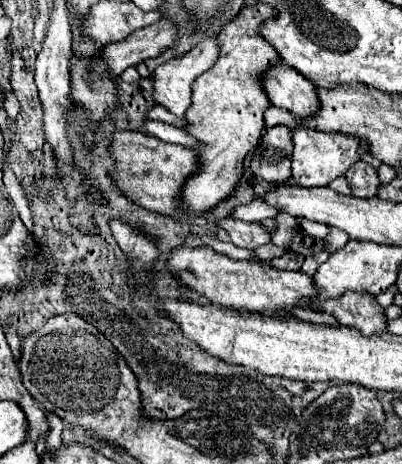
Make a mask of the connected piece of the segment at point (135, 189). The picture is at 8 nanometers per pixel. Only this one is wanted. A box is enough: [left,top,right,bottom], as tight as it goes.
[109,130,197,218]

